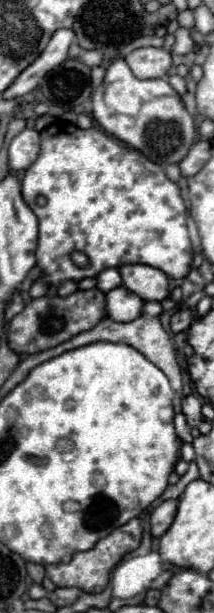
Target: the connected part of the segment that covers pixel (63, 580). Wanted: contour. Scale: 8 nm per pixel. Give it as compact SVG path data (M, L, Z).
M133 518L131 522L127 522L127 524L119 526L119 528L115 528L109 536L101 538L91 550L87 550L87 552L77 552L69 564L49 564L49 566L45 568L45 570L47 570L47 576L51 578L51 582L53 582L55 586L75 586L75 588L79 588L79 590L83 590L83 592L101 592L101 590L107 586L109 574L111 574L111 570L117 566L117 562L119 562L125 554L133 552L133 550L139 546L141 534L143 534L143 532L141 532L139 518Z

